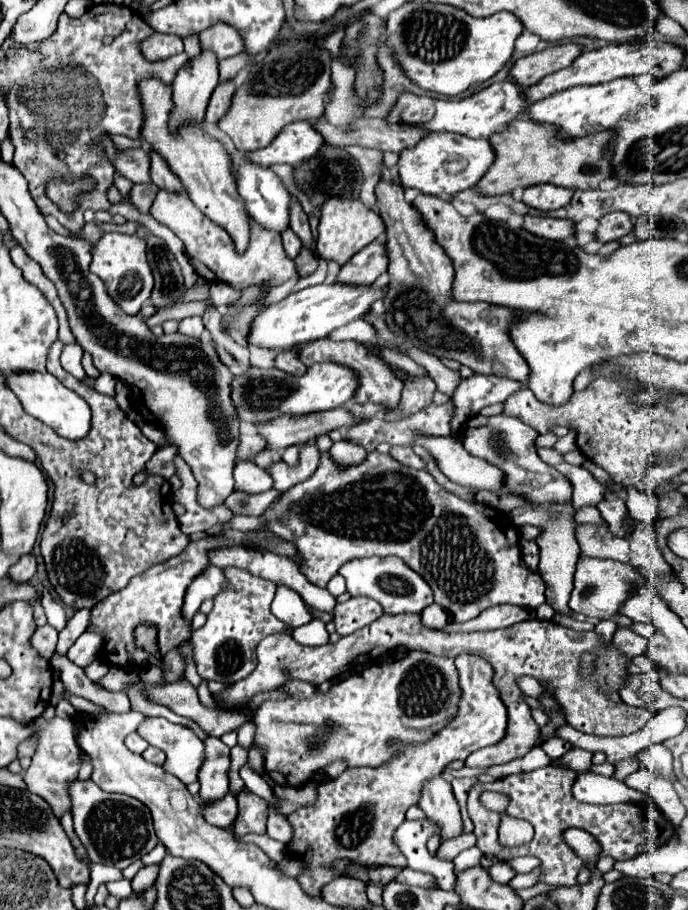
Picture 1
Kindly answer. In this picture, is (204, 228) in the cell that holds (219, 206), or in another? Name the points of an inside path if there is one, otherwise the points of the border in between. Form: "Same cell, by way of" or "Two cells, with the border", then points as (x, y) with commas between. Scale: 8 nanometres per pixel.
Two cells, with the border (185, 187), (193, 204), (207, 218), (210, 218), (215, 224), (218, 224), (229, 233), (238, 250)

